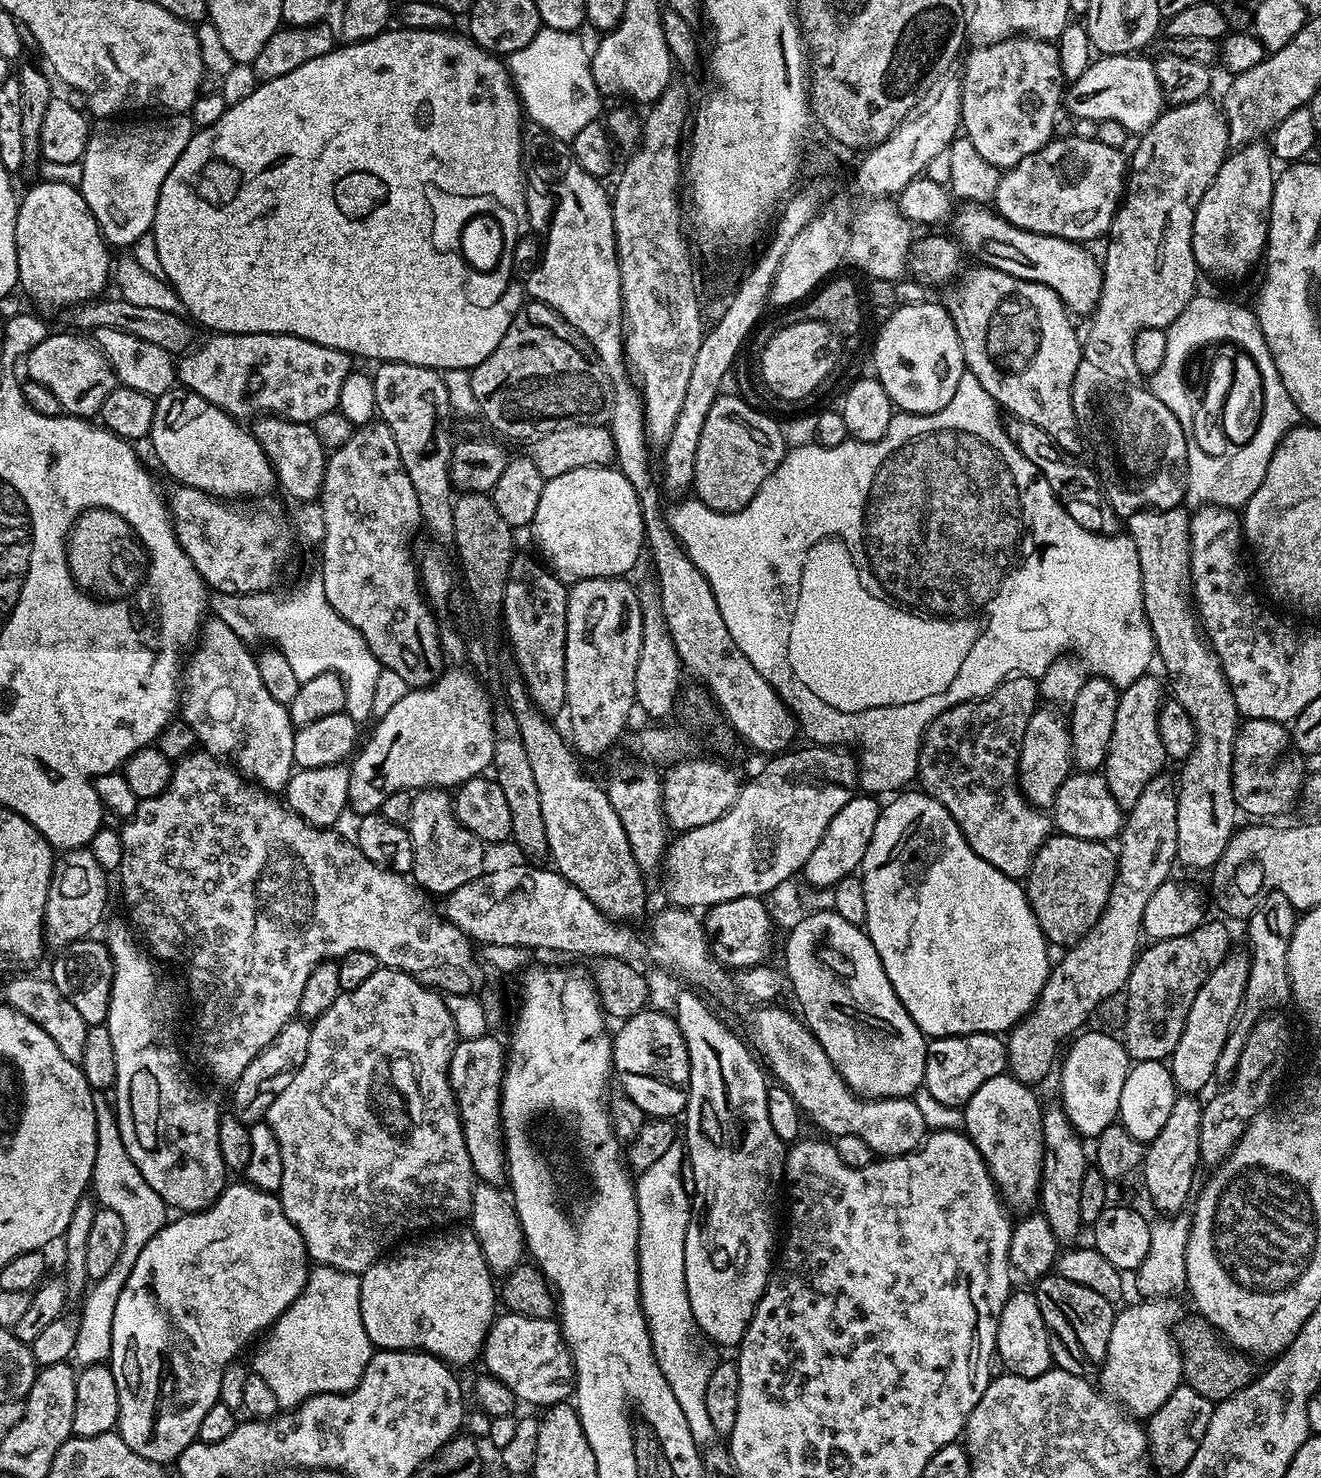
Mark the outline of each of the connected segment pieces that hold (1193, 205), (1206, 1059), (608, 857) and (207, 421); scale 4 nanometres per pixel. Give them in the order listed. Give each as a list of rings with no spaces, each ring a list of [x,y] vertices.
[[[1211,99],[1195,100],[1189,104],[1178,104],[1169,107],[1161,112],[1159,118],[1151,124],[1144,133],[1139,137],[1140,145],[1130,154],[1130,167],[1127,169],[1126,191],[1123,200],[1116,211],[1113,218],[1112,227],[1107,233],[1108,249],[1102,255],[1102,267],[1104,269],[1104,277],[1102,278],[1102,290],[1100,297],[1096,303],[1094,311],[1091,313],[1092,325],[1088,328],[1088,333],[1082,336],[1082,359],[1091,362],[1098,370],[1102,370],[1102,374],[1109,381],[1124,380],[1130,374],[1135,375],[1136,363],[1134,362],[1134,338],[1138,338],[1138,334],[1147,328],[1167,329],[1169,324],[1174,322],[1174,318],[1178,318],[1178,314],[1182,314],[1182,310],[1186,310],[1186,306],[1192,297],[1197,295],[1196,274],[1198,275],[1198,267],[1194,258],[1194,251],[1191,245],[1191,234],[1194,230],[1195,211],[1198,210],[1198,204],[1202,201],[1202,196],[1207,188],[1215,180],[1215,176],[1219,172],[1225,157],[1230,152],[1228,142],[1228,123],[1224,121],[1223,111],[1219,107],[1216,108],[1211,104]]]
[[[1232,950],[1222,962],[1218,962],[1218,966],[1214,966],[1206,982],[1202,982],[1194,998],[1194,1006],[1190,1006],[1190,1014],[1186,1014],[1182,1038],[1178,1038],[1178,1046],[1170,1057],[1172,1077],[1181,1093],[1200,1094],[1208,1083],[1213,1083],[1218,1054],[1222,1054],[1222,1046],[1226,1046],[1228,1032],[1236,1021],[1249,972],[1249,953]]]
[[[513,678],[509,682],[506,701],[518,720],[522,743],[534,770],[549,842],[548,855],[555,871],[578,886],[608,919],[636,922],[632,920],[638,919],[648,908],[646,876],[638,862],[634,862],[626,830],[622,830],[622,822],[618,822],[618,814],[614,814],[614,806],[610,806],[607,791],[580,769],[577,753],[565,737],[564,740],[560,737],[559,730],[548,721],[551,719],[533,704],[523,680]]]
[[[177,386],[172,389],[171,392],[162,394],[161,396],[155,397],[156,405],[154,406],[154,426],[152,427],[152,435],[150,437],[150,445],[156,451],[156,456],[160,459],[160,464],[173,476],[173,481],[176,484],[185,484],[191,488],[197,488],[202,490],[206,494],[217,498],[232,498],[228,496],[260,496],[256,498],[264,498],[271,488],[277,487],[276,483],[276,471],[270,466],[270,462],[266,458],[266,454],[262,450],[262,446],[257,442],[251,434],[251,431],[241,421],[237,420],[235,416],[226,414],[218,406],[208,404],[198,394],[185,390],[183,387]]]

